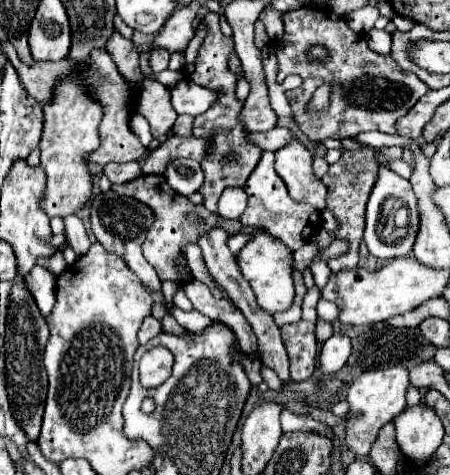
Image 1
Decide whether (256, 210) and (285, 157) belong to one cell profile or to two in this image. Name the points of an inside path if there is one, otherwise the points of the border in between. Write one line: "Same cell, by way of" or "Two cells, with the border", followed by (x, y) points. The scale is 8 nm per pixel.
Two cells, with the border (275, 153), (276, 172), (286, 183), (290, 196), (296, 202), (302, 201), (303, 203), (311, 204), (319, 213)

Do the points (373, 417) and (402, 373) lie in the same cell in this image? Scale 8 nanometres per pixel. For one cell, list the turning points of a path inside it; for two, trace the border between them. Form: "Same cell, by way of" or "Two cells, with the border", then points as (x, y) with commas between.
Same cell, by way of (387, 397)

